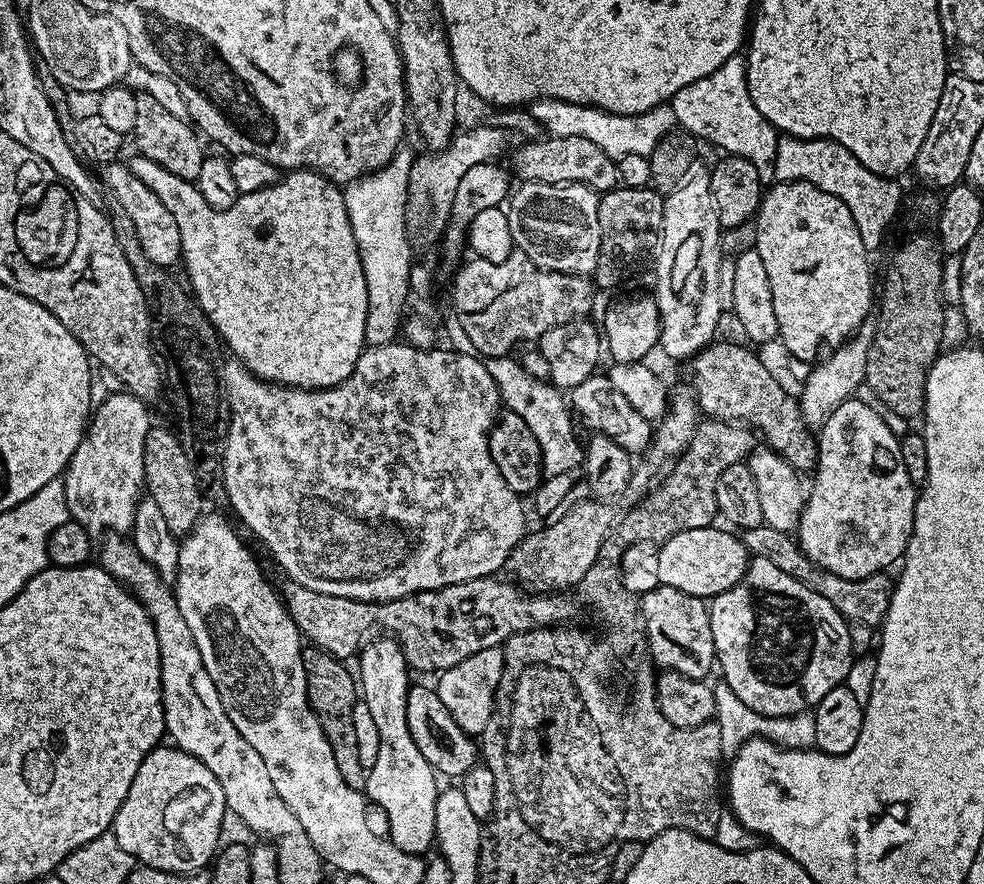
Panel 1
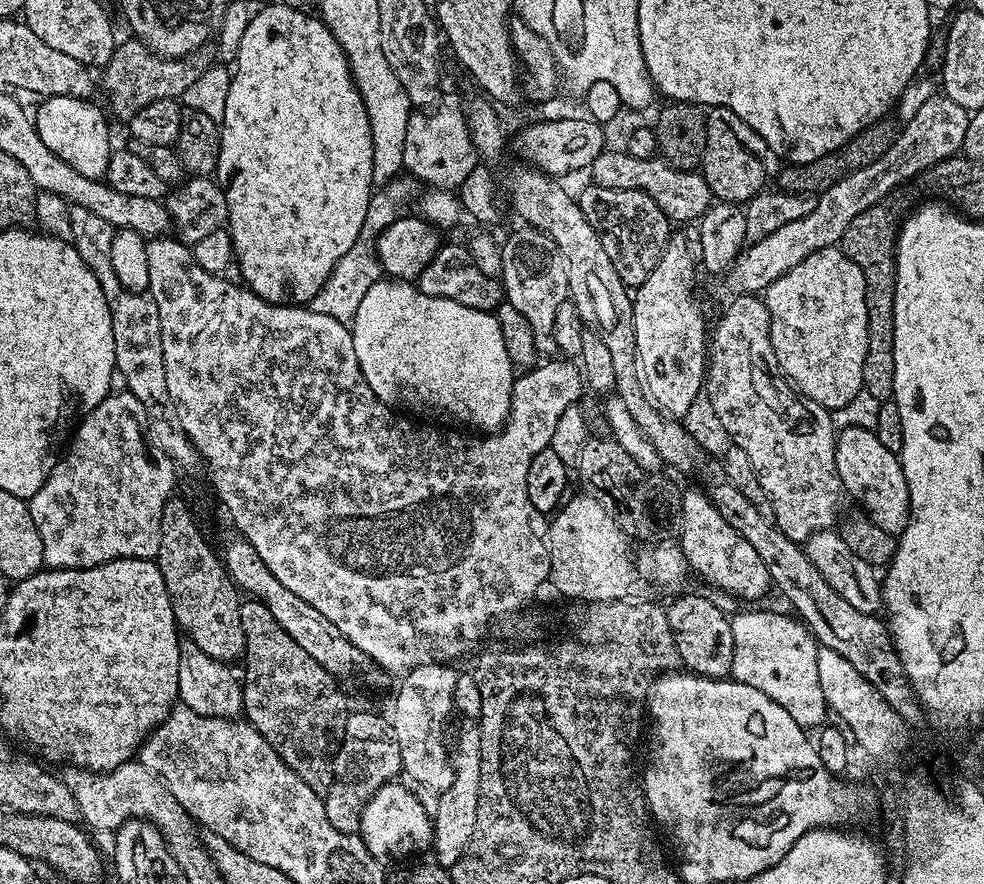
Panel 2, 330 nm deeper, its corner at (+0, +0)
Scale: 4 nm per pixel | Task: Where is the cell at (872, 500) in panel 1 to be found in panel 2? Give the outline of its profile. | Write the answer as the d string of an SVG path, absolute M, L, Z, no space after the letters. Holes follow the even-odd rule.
M851 426L839 429L836 438L836 469L840 475L840 482L845 493L848 492L861 504L863 515L873 520L886 534L899 537L908 525L908 511L910 510L910 494L904 471L900 465L897 453L886 450L882 442L878 442L873 430Z

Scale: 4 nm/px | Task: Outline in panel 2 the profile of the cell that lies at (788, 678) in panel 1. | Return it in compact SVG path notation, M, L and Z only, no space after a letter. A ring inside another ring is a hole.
M696 488L683 489L680 498L680 512L684 521L678 524L678 543L688 560L689 569L695 575L697 572L706 583L740 600L758 602L769 595L773 587L766 562L762 562L758 550L754 550L754 546L750 546L750 542L746 542L746 538L742 538L742 534L738 534L738 530L734 530L726 518L722 518L722 514L718 514L707 492Z

